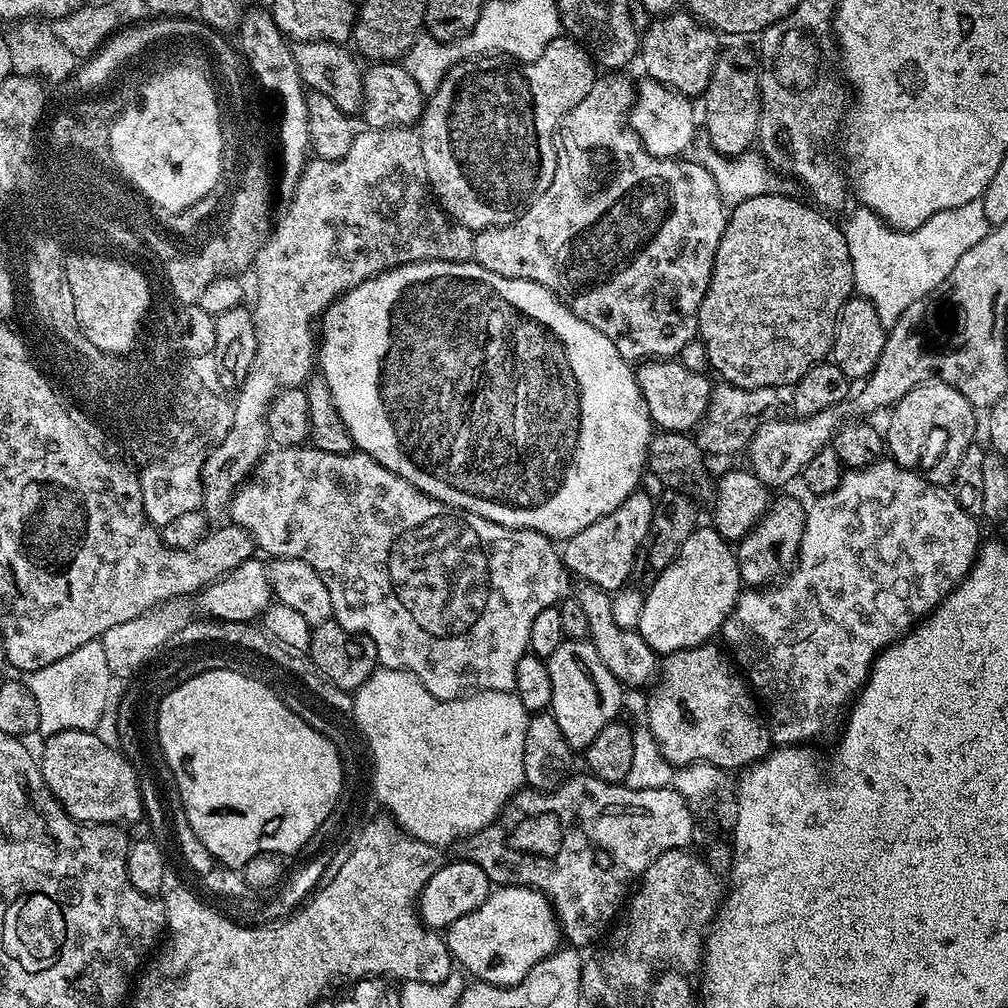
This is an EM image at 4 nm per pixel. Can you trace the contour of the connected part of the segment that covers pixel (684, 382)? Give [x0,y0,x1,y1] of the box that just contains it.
[634,358,714,434]

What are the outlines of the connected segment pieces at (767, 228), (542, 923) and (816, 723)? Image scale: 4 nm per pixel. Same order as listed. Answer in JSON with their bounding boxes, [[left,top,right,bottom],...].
[[696,192,854,390],[446,884,562,986],[722,458,982,746]]

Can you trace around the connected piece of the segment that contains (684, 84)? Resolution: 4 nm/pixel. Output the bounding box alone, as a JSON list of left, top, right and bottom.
[638,10,721,98]

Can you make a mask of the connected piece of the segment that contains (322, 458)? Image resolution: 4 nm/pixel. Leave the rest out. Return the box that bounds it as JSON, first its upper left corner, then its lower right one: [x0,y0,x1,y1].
[230,446,566,700]

